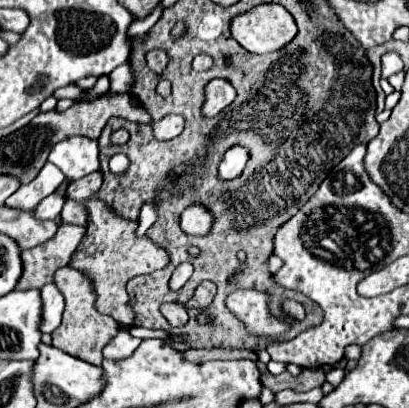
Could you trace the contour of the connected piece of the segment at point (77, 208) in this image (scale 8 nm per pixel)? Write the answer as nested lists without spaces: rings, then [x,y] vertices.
[[[67,198],[65,206],[63,206],[63,222],[77,224],[77,226],[87,226],[87,212],[89,212],[89,208],[83,202]]]

